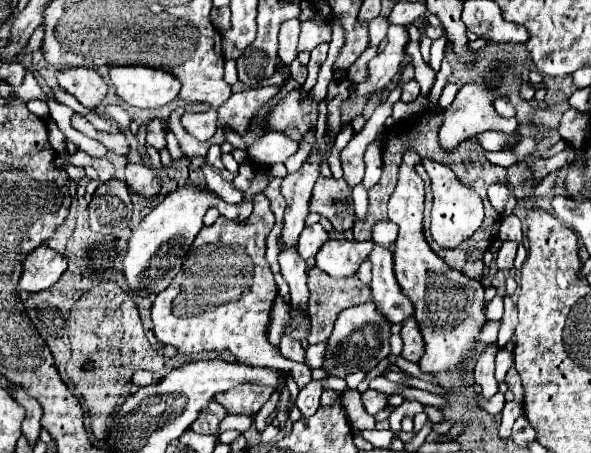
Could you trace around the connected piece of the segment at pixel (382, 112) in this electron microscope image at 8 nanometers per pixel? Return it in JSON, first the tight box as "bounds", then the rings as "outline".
{"bounds":[339,62,413,186],"outline":[[[413,62],[405,64],[399,72],[399,82],[397,86],[387,94],[387,98],[377,106],[377,110],[373,112],[373,116],[367,120],[367,124],[363,126],[363,130],[359,130],[351,142],[341,150],[339,158],[341,158],[341,168],[343,168],[343,178],[347,180],[347,184],[355,186],[363,180],[363,154],[365,154],[365,148],[377,140],[379,132],[385,128],[385,120],[387,116],[391,116],[391,108],[395,102],[399,102],[401,98],[401,84],[403,82],[409,82],[413,80]]]}

